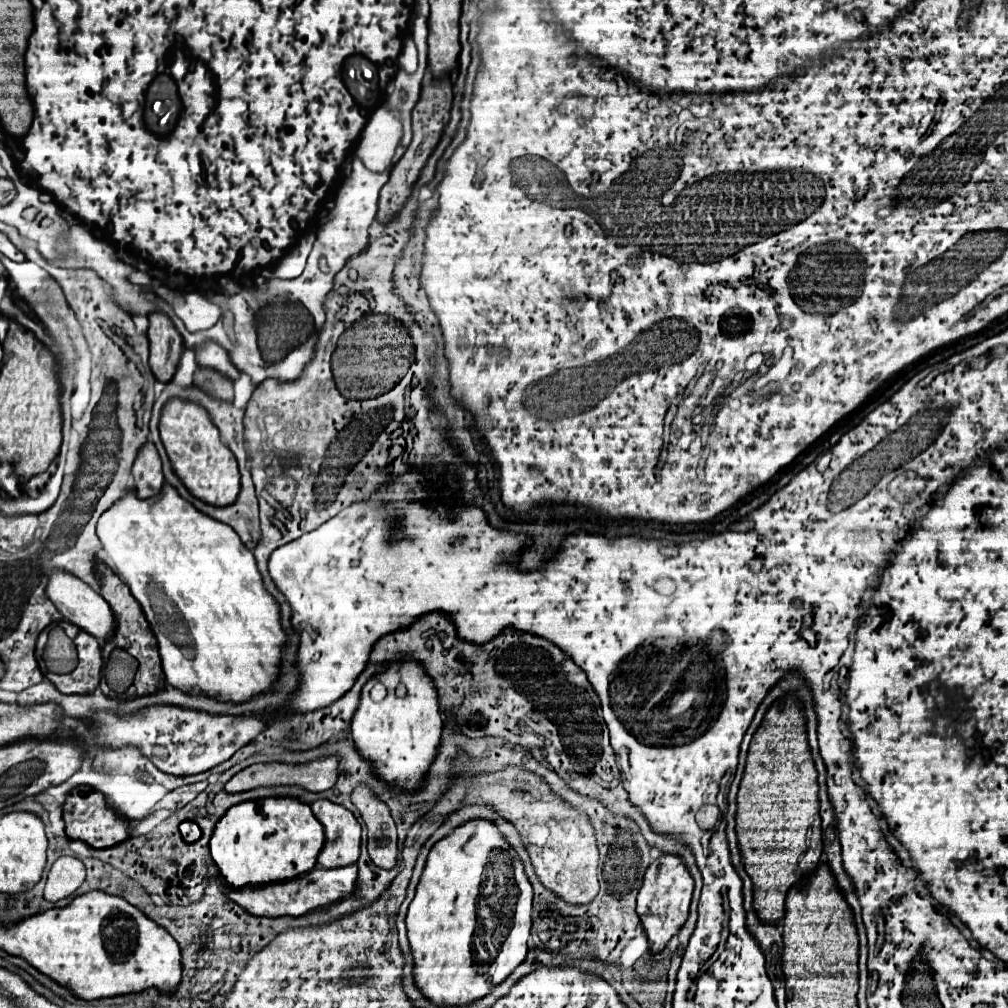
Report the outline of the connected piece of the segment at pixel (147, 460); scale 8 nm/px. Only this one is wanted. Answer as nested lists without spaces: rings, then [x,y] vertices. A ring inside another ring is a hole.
[[[151,440],[145,442],[137,452],[137,458],[133,464],[133,478],[135,478],[133,488],[139,494],[139,498],[151,498],[163,486],[161,458]]]

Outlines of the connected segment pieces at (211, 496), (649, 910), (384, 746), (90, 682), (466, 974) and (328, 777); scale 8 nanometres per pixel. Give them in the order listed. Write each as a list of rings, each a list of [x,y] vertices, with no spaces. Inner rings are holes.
[[[171,398],[161,412],[159,432],[167,456],[171,458],[175,474],[181,476],[183,484],[197,494],[197,498],[213,504],[213,506],[229,506],[239,494],[239,470],[237,460],[231,450],[221,444],[219,430],[213,424],[209,412],[189,400]]]
[[[661,854],[655,862],[651,862],[651,866],[645,872],[643,886],[637,894],[637,914],[647,932],[651,952],[661,952],[671,940],[671,936],[679,932],[689,914],[691,894],[693,894],[693,878],[679,854]]]
[[[413,658],[389,660],[383,670],[371,676],[361,690],[361,702],[351,720],[351,738],[357,750],[373,762],[375,772],[385,782],[415,790],[421,786],[423,776],[437,754],[441,726],[443,718],[439,712],[439,694],[425,666]],[[377,680],[381,680],[387,688],[381,702],[373,702],[369,698],[369,690]]]
[[[61,620],[59,626],[65,628],[67,636],[75,642],[79,664],[69,674],[49,674],[47,678],[63,694],[89,694],[99,686],[99,680],[101,680],[101,668],[103,668],[101,644],[95,636],[91,636],[89,632],[81,630],[79,626],[67,620]]]
[[[473,818],[453,828],[445,838],[433,844],[405,920],[415,958],[413,976],[417,988],[437,1006],[463,1006],[483,998],[525,960],[531,910],[533,886],[525,876],[521,858],[499,832],[497,824],[487,818]]]
[[[323,756],[305,764],[283,764],[283,762],[269,762],[269,764],[251,764],[245,770],[237,772],[227,784],[227,792],[241,792],[241,790],[251,790],[257,786],[277,786],[277,784],[299,784],[311,792],[321,792],[331,786],[335,786],[339,778],[339,758],[337,756]]]

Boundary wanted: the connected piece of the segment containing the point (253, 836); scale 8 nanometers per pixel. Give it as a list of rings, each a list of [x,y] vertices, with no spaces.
[[[263,798],[231,806],[215,824],[209,850],[223,880],[231,888],[243,888],[289,880],[309,872],[323,842],[323,826],[309,804],[299,798]]]

